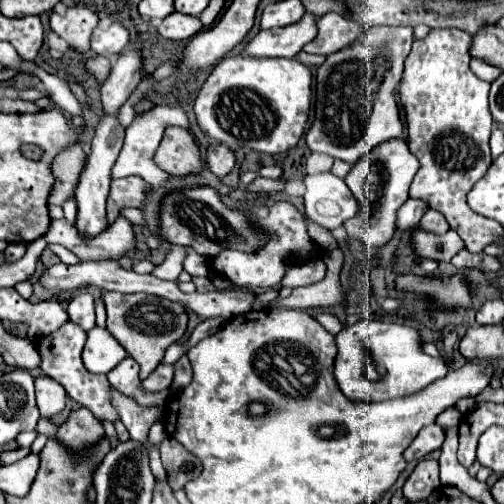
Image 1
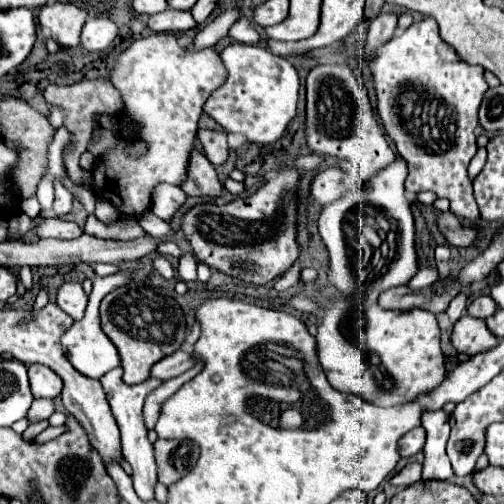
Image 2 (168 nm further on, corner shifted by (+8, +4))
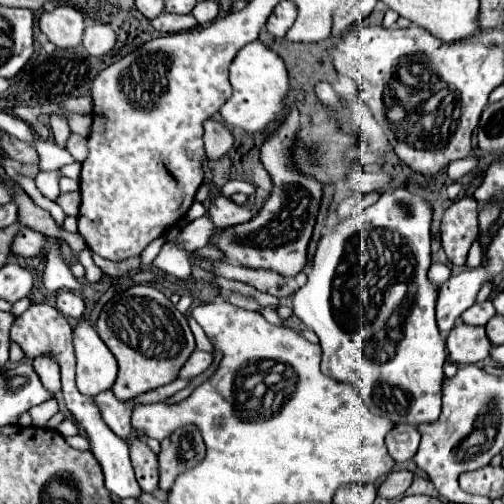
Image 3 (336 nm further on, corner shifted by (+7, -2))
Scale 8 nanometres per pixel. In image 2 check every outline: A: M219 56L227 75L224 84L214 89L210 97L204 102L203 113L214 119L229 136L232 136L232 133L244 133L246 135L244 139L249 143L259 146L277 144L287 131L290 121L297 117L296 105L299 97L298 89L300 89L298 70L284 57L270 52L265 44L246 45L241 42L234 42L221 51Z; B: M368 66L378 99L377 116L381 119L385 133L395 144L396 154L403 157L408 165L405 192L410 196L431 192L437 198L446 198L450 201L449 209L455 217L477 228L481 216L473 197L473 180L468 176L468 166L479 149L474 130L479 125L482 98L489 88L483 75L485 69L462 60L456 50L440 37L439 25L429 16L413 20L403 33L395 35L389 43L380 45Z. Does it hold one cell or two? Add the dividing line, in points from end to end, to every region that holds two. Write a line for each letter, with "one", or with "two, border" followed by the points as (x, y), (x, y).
A: one
B: one

